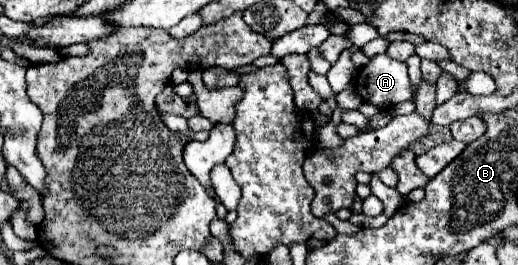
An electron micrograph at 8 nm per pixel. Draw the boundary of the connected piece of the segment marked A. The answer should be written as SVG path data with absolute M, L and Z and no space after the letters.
M386 54L374 56L356 74L356 92L364 102L388 110L390 106L412 100L412 88L406 64L392 60Z

